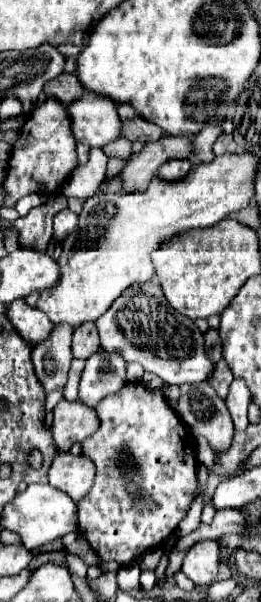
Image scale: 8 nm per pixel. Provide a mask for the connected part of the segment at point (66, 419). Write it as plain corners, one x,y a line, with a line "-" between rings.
61,400
53,408
53,424
51,424
57,450
67,452
71,444
93,436
93,432
101,424
95,414
97,412
93,408
81,404
79,400
75,402

